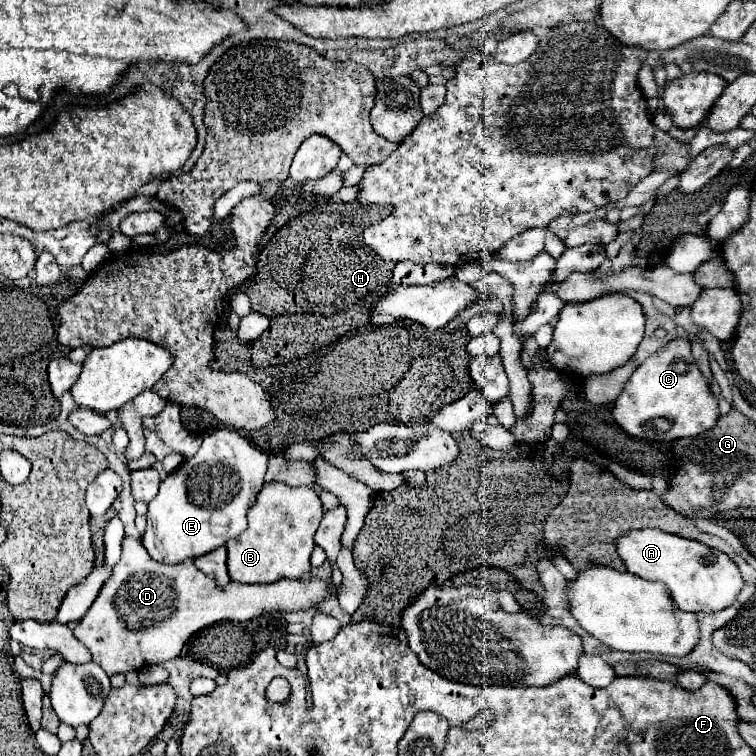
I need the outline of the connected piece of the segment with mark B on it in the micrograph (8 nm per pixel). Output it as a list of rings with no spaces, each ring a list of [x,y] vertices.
[[[264,483],[256,503],[248,511],[248,529],[240,537],[226,543],[228,573],[238,583],[276,583],[280,579],[302,579],[310,571],[310,555],[314,549],[314,533],[322,519],[322,503],[314,489],[290,487],[286,483]]]

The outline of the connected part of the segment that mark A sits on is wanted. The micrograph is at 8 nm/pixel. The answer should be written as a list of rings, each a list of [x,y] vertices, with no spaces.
[[[660,529],[624,533],[618,539],[618,553],[626,563],[626,571],[648,581],[664,581],[676,605],[688,613],[718,613],[730,607],[744,587],[738,565],[726,553]]]

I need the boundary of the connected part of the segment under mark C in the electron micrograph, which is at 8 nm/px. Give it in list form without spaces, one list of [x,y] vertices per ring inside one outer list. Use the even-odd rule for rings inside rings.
[[[672,339],[650,355],[626,381],[612,407],[614,421],[632,437],[676,441],[708,431],[718,419],[718,403],[690,353],[690,339]]]

